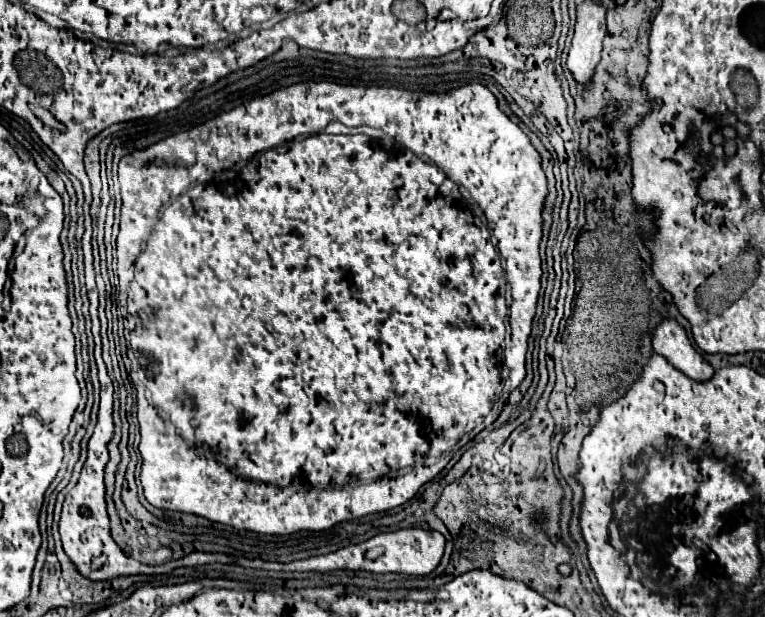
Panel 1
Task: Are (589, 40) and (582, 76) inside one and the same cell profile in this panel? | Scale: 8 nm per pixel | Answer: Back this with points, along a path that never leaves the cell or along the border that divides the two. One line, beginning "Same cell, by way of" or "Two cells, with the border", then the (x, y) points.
Same cell, by way of (581, 58)

